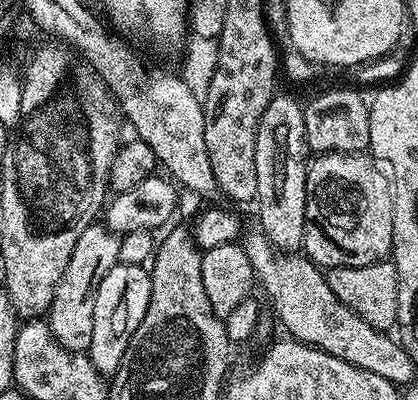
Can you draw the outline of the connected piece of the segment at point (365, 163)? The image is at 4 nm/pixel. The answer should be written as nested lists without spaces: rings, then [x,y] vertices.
[[[322,152],[309,161],[305,203],[304,255],[328,270],[339,266],[367,266],[393,251],[391,190],[388,175],[372,155]]]

